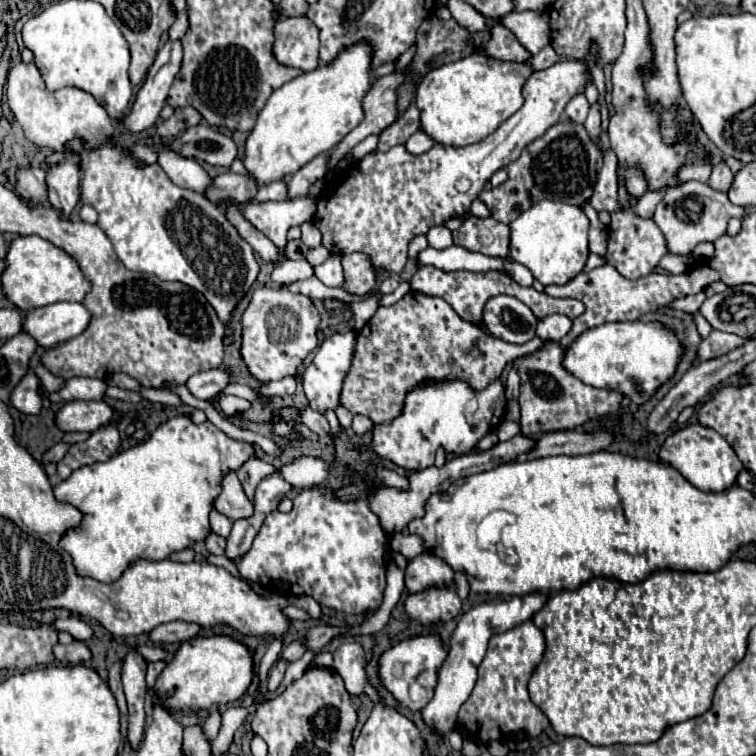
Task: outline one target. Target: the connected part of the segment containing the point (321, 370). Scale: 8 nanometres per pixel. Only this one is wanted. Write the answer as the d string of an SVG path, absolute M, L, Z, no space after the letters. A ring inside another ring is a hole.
M346 332L346 334L334 334L330 338L326 338L320 344L320 348L316 350L316 356L314 356L312 364L302 374L304 394L306 394L308 406L312 410L324 414L326 410L336 410L336 406L340 404L340 388L342 388L342 382L344 382L344 378L350 370L354 346L356 346L356 334Z

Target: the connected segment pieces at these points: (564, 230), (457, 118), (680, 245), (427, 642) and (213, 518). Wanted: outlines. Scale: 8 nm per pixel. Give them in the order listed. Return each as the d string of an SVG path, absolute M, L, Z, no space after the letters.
M540 200L536 206L512 220L508 226L510 258L524 264L540 284L564 284L582 272L588 258L590 220L586 218L580 206L554 200Z
M474 54L450 64L444 64L440 68L434 68L428 72L420 86L416 88L414 102L420 110L420 126L422 132L426 132L434 142L438 144L450 144L450 146L468 146L484 140L488 134L492 134L506 118L510 118L520 106L524 104L524 98L520 94L524 82L532 74L532 68L528 64L518 62L502 62L490 56Z
M684 182L676 188L668 188L664 198L658 202L654 212L654 222L662 230L666 238L666 248L670 254L688 256L700 242L714 242L726 232L728 218L744 218L746 208L734 206L724 192L712 190L708 184L702 182Z
M414 636L410 640L404 640L404 642L398 642L396 646L392 646L384 658L380 658L380 678L384 682L384 686L394 694L394 698L408 706L410 710L422 710L426 704L418 704L410 698L410 684L414 682L414 678L426 670L426 668L432 668L436 666L436 670L439 671L442 663L444 662L444 644L440 642L438 636Z
M212 508L210 510L210 526L212 526L212 530L216 532L216 534L220 534L220 536L228 536L230 534L230 528L232 528L232 522L224 516L224 514L220 514L216 508Z

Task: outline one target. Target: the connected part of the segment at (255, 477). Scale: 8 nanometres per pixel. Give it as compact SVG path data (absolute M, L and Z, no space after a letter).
M248 458L236 470L236 474L240 478L240 484L242 484L242 488L244 488L244 492L248 494L250 500L252 500L252 494L254 494L256 486L260 484L260 480L264 480L266 476L270 476L274 472L276 472L276 468L272 464L268 464L268 462L262 462L260 458Z

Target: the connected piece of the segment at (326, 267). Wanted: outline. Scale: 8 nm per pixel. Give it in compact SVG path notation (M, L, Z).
M331 254L324 264L314 267L314 275L327 286L342 288L344 272L342 272L340 260L342 258L338 254Z

